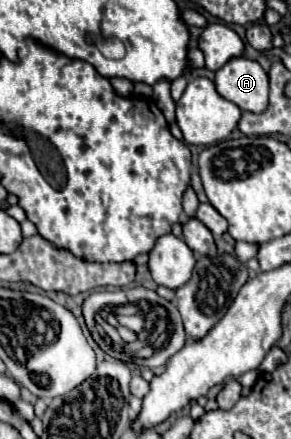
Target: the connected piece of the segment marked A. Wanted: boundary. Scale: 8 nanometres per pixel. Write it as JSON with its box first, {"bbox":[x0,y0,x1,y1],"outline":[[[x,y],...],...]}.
{"bbox":[215,58,269,114],"outline":[[[231,58],[215,72],[215,88],[243,112],[261,114],[267,110],[269,76],[255,60]]]}

